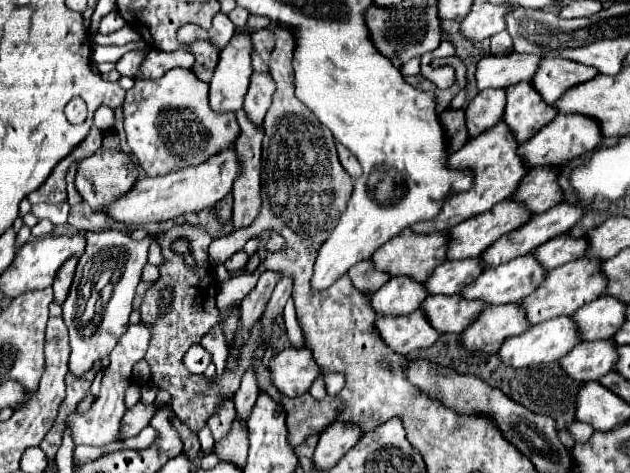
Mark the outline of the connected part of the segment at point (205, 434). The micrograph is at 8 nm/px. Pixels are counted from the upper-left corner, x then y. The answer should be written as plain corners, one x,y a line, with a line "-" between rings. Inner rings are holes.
207,426
202,428
202,430
198,432
197,437
200,442
202,451
208,452
209,450
213,449
215,440
212,436
210,429

